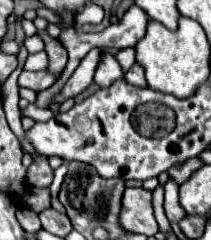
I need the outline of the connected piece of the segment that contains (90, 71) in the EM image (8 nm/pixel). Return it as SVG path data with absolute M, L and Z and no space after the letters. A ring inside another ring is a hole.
M94 48L86 54L86 58L80 62L80 66L76 68L76 72L70 76L70 80L66 82L64 90L54 98L54 102L64 102L70 96L78 96L82 90L86 90L92 82L94 82L94 68L98 68L98 60L102 60L104 50Z

